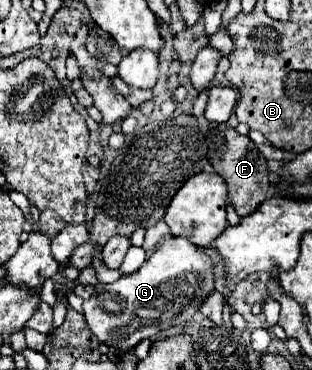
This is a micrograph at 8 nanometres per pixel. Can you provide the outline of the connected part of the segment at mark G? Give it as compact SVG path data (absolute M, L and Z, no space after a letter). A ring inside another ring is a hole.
M171 236L155 248L137 272L123 274L113 284L97 284L93 296L83 302L83 316L99 342L127 352L141 340L191 320L199 310L197 306L213 290L213 278L211 260L191 242Z

